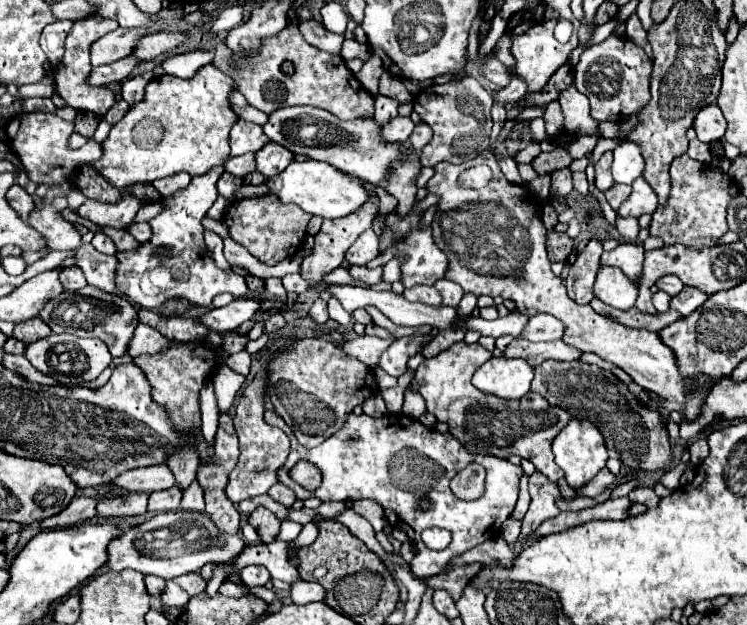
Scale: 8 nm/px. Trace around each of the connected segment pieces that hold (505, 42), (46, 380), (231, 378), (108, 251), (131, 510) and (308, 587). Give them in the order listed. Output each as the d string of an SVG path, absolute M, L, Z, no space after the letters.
M504 34L500 39L498 39L498 43L496 43L496 47L494 47L494 55L496 58L500 60L504 65L508 65L508 69L512 69L514 67L514 58L510 53L510 39Z
M4 353L2 365L8 367L8 369L12 369L12 371L16 371L22 377L26 377L28 381L36 381L40 385L56 385L56 381L50 379L50 375L42 375L40 371L34 371L34 367L30 367L30 363L26 363L26 357L24 355Z
M222 367L214 373L212 377L214 381L214 391L216 391L216 401L218 401L218 409L220 411L228 411L234 403L236 393L242 389L244 385L244 377L234 373L230 367Z
M96 233L96 235L98 235L98 251L100 253L104 253L104 255L116 255L118 253L114 241L108 235L104 235L104 233Z
M128 493L122 497L100 499L96 511L100 517L130 517L130 515L144 515L146 505L148 505L146 493Z
M296 581L290 587L290 597L294 603L310 603L310 601L324 601L324 587L318 583Z

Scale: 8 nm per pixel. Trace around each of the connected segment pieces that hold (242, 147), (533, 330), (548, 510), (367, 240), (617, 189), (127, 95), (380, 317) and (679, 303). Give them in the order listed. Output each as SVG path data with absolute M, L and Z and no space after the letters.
M238 119L234 127L230 129L230 157L244 155L244 153L256 153L260 151L270 139L264 135L262 127L256 123L248 123Z
M534 315L530 319L530 323L526 325L524 333L522 333L522 339L528 339L528 341L554 341L554 339L562 339L562 321L560 319L554 319L552 315Z
M534 471L530 475L530 509L526 513L526 517L522 519L522 533L520 533L520 539L526 539L534 533L534 529L550 519L550 517L556 517L560 511L558 511L558 495L560 495L560 489L558 489L558 483L546 479L546 475L542 475L540 471Z
M370 229L370 231L364 231L356 243L348 249L346 253L346 259L352 263L352 265L366 265L370 259L374 259L380 251L378 251L378 237L376 233Z
M612 185L604 195L606 195L606 201L612 205L612 209L618 209L622 201L628 199L630 191L632 191L630 185Z
M146 71L134 79L126 79L124 81L124 99L134 105L138 103L142 97L144 97L144 87L146 83L150 83L150 79L154 79L154 73L152 71Z
M368 307L368 315L372 317L372 321L374 321L378 327L384 327L384 329L388 329L388 331L392 333L392 321L390 321L384 313L380 313L376 307Z
M684 287L678 295L674 295L670 299L670 309L678 311L680 315L690 315L696 307L700 307L704 301L708 299L706 293L692 289L692 287Z

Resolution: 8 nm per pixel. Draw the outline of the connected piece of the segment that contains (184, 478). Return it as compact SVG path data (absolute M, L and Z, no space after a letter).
M184 447L184 449L180 449L180 451L176 451L174 455L168 457L168 465L172 467L176 485L180 489L186 489L196 479L200 459L198 459L198 453L196 453L194 447Z

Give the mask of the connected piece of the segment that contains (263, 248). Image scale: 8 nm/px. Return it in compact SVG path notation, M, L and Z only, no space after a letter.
M262 195L252 199L240 199L230 205L226 211L224 223L230 229L230 237L246 247L256 259L268 265L276 265L278 261L294 255L300 249L300 243L306 237L306 227L312 215L302 211L298 205L282 205L274 195Z

